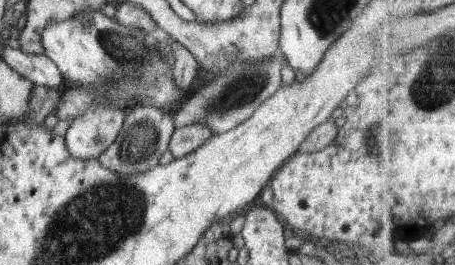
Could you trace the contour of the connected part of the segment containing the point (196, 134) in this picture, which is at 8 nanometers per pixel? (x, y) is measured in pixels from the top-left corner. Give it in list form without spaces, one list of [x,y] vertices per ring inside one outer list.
[[[192,122],[177,127],[169,141],[168,151],[176,158],[192,153],[213,136],[213,131],[202,122]]]

